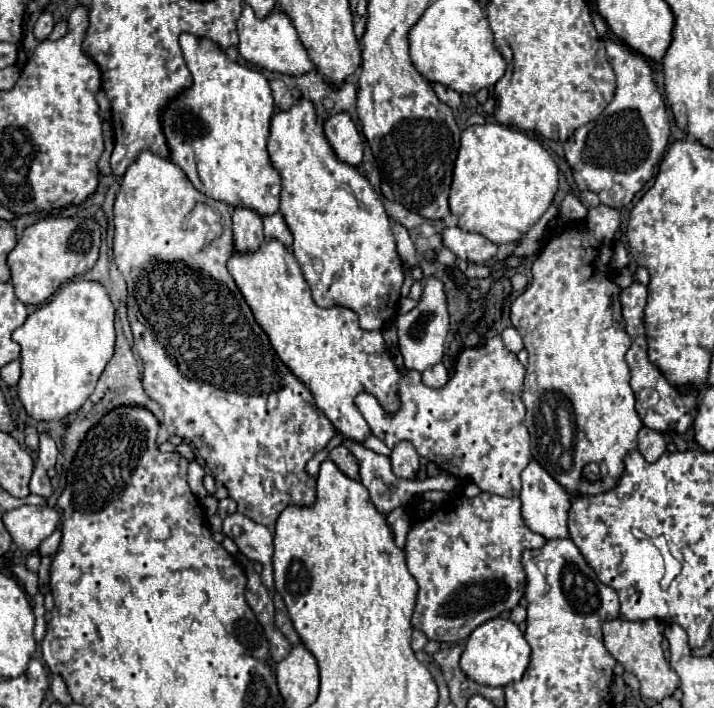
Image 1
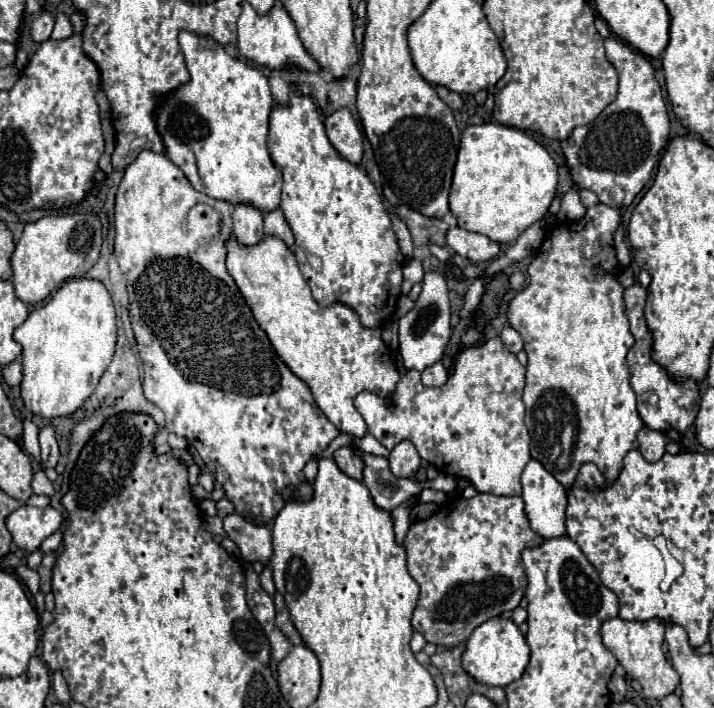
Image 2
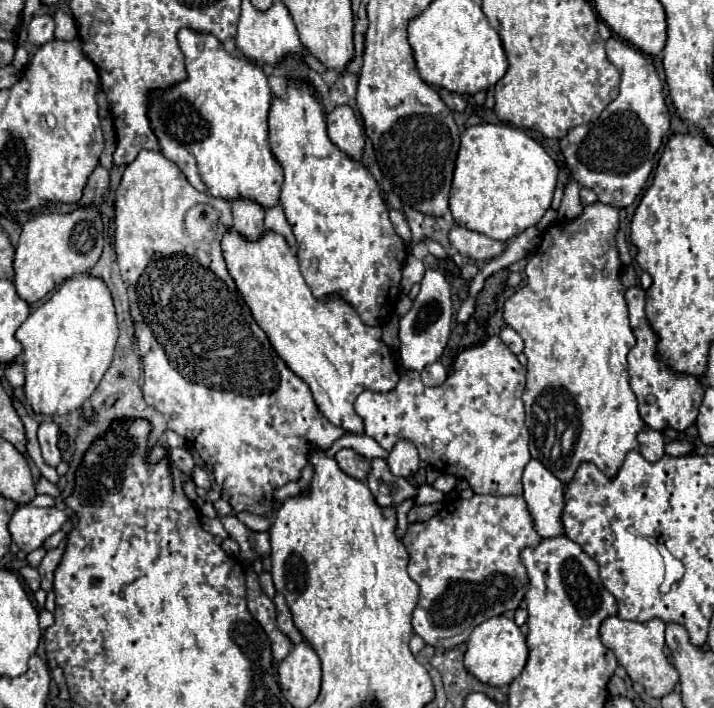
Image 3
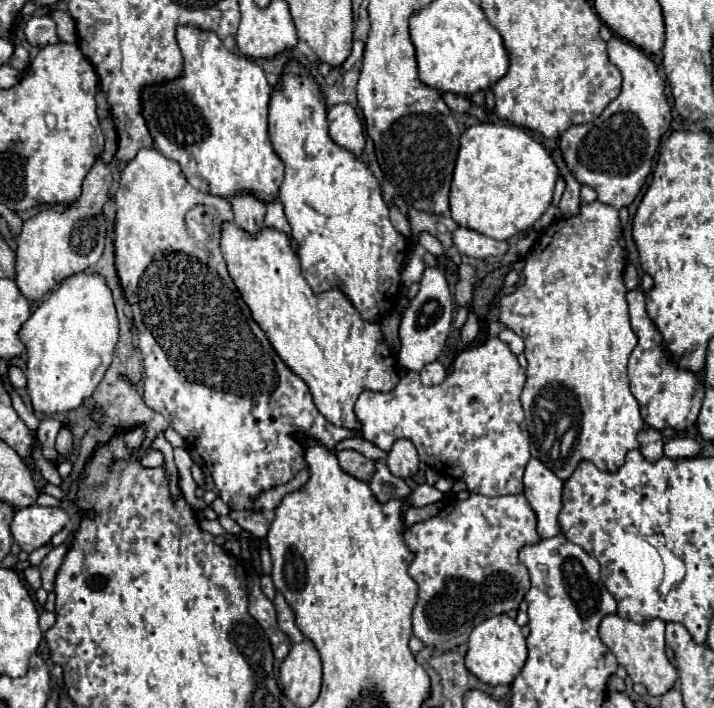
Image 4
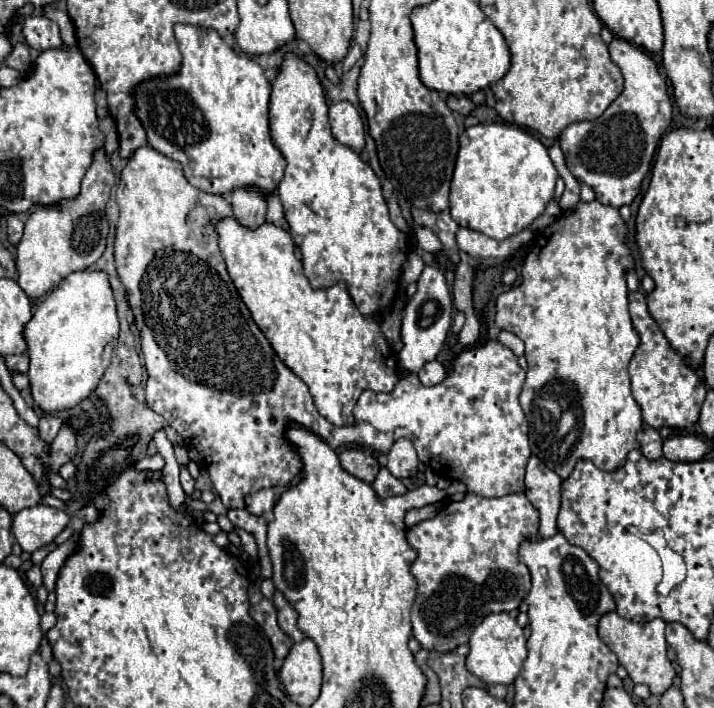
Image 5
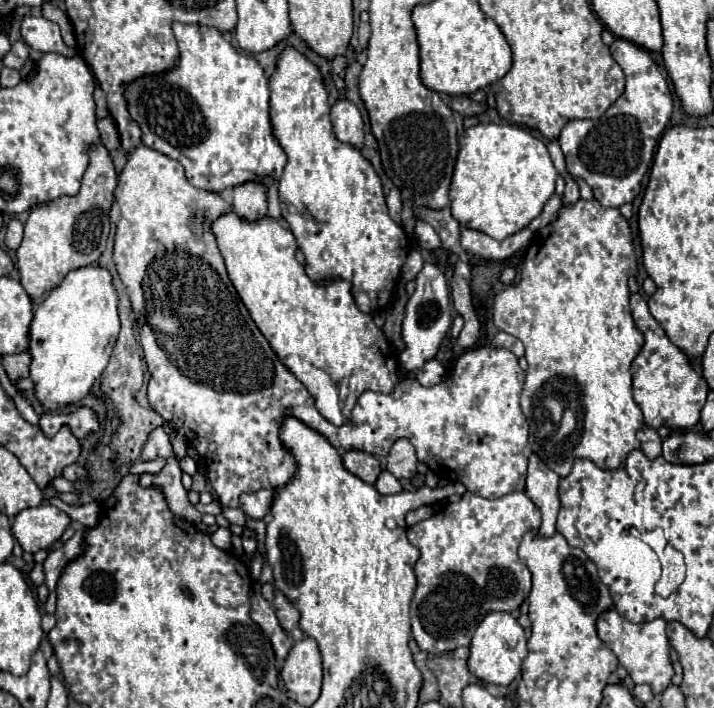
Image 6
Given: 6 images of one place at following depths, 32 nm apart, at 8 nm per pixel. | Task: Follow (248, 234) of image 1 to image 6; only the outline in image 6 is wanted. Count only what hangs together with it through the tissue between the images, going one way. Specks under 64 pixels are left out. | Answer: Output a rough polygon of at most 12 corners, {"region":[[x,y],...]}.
{"region":[[234,188],[232,208],[246,222],[266,216],[266,188]]}

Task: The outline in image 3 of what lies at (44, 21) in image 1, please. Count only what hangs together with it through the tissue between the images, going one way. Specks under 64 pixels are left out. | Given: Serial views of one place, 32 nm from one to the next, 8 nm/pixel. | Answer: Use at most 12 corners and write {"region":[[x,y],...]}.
{"region":[[50,14],[36,16],[28,24],[28,38],[36,46],[54,38]]}

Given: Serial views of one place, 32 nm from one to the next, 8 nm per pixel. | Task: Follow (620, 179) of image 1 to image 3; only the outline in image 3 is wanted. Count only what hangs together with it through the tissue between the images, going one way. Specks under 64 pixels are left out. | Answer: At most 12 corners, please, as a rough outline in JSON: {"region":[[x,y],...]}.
{"region":[[612,36],[620,94],[560,148],[572,178],[626,208],[670,114],[656,68]]}

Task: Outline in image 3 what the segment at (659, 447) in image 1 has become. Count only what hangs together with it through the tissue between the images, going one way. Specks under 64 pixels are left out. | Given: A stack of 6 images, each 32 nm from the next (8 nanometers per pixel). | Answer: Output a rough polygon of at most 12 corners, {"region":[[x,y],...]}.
{"region":[[644,426],[638,432],[640,454],[648,462],[664,456],[662,432]]}

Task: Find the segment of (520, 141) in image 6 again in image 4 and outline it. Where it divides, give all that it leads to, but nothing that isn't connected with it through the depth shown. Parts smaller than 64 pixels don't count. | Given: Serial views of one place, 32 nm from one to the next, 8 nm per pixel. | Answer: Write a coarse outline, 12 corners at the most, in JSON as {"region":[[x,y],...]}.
{"region":[[510,124],[460,136],[450,210],[510,240],[546,212],[558,166]]}

